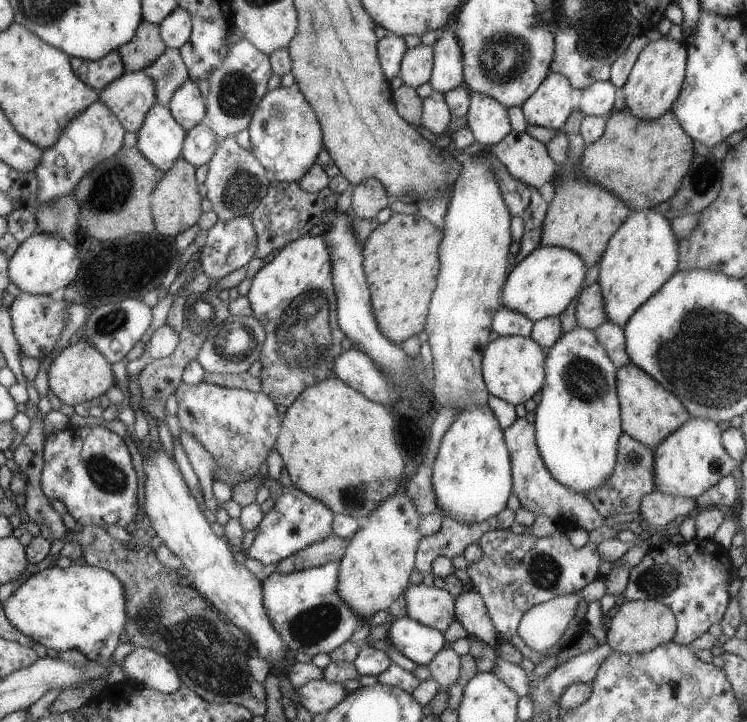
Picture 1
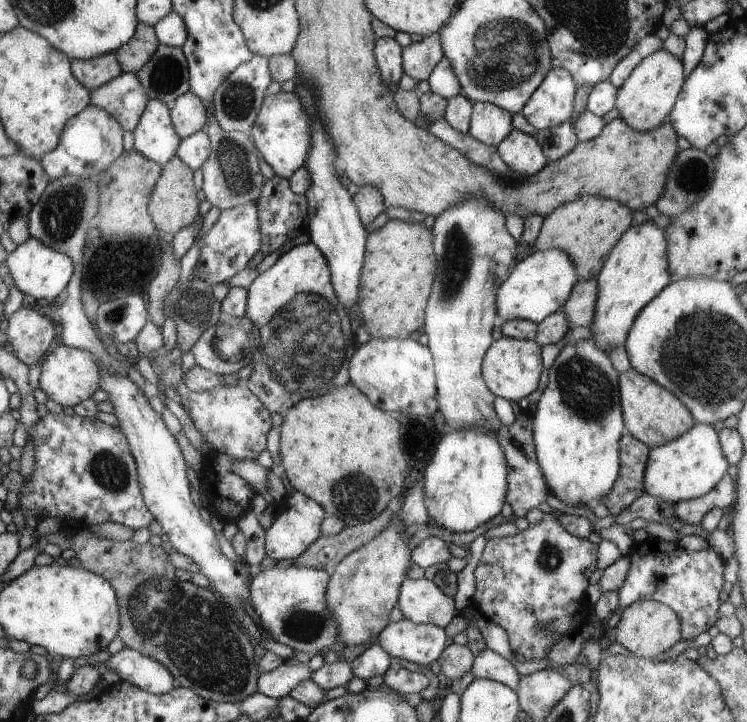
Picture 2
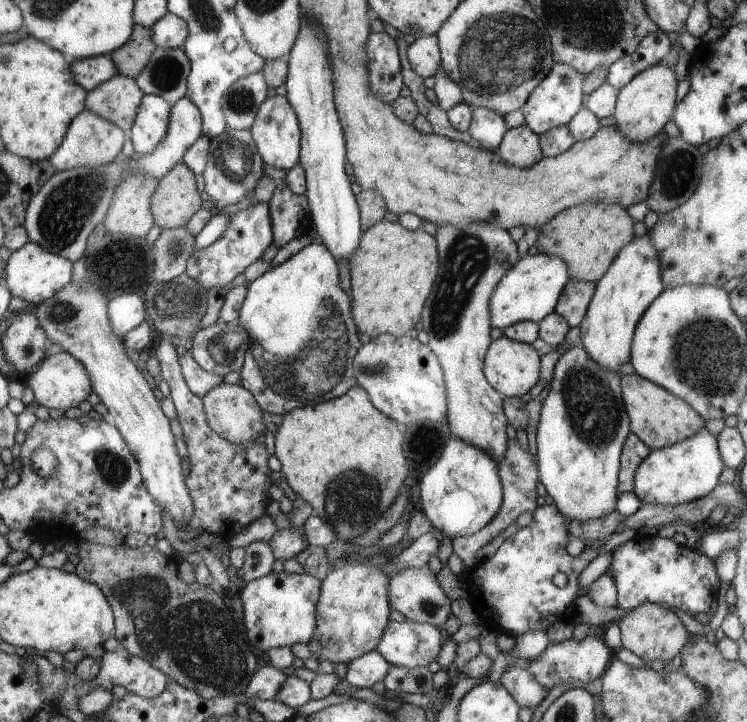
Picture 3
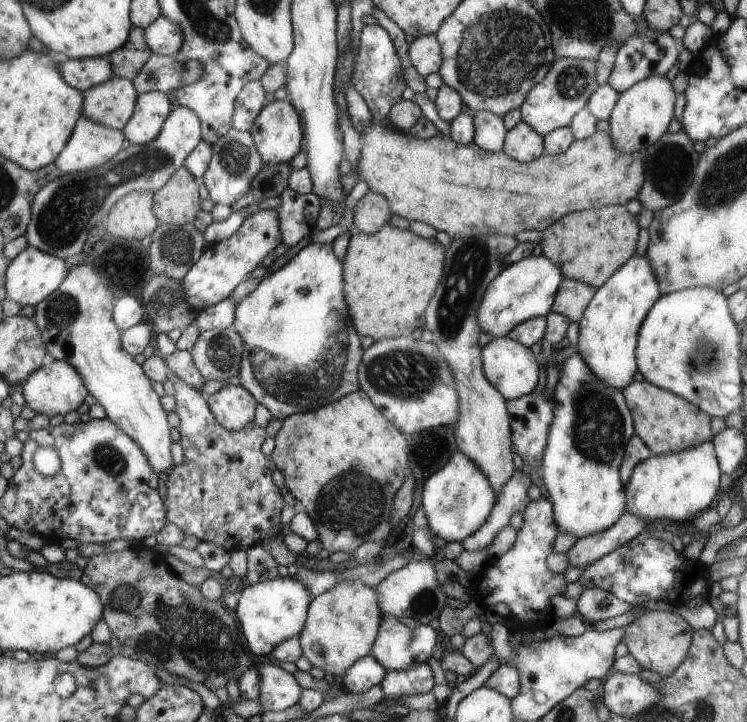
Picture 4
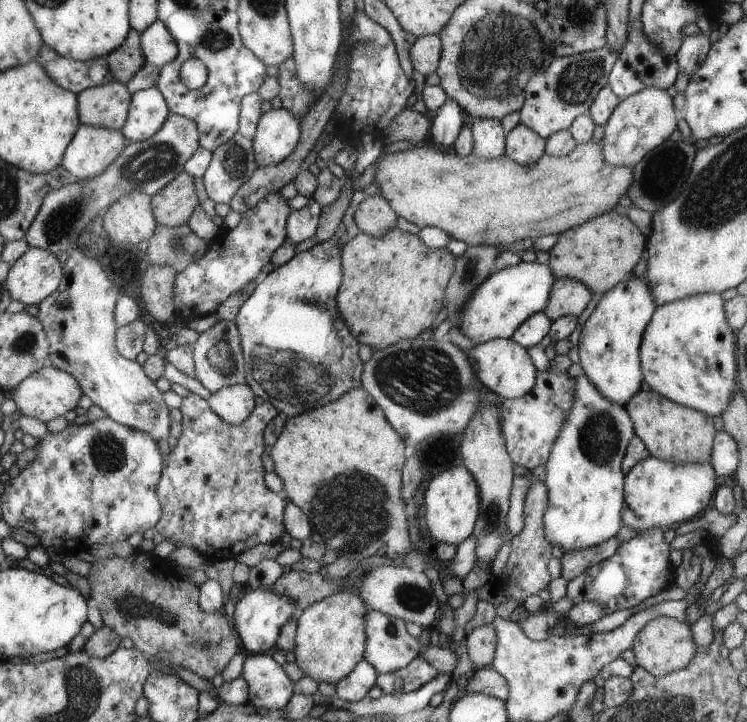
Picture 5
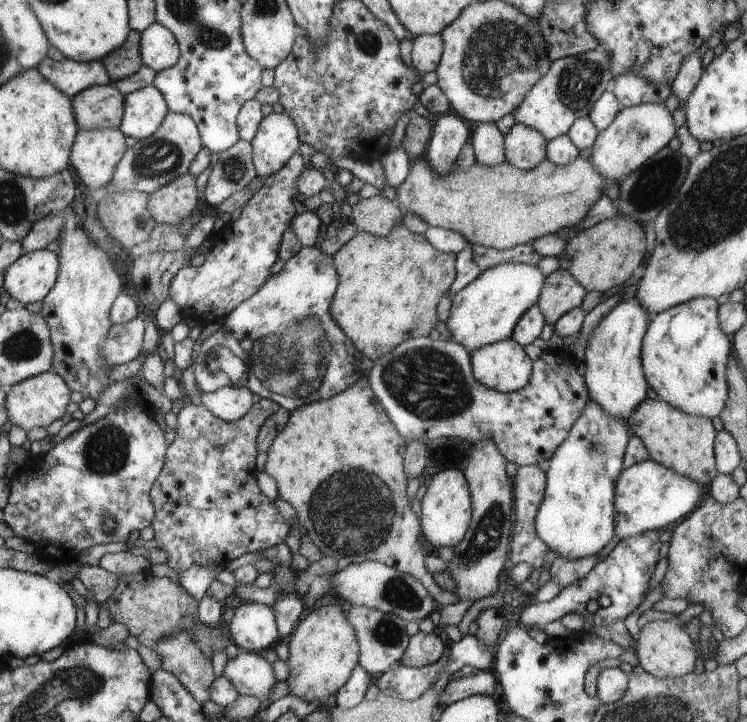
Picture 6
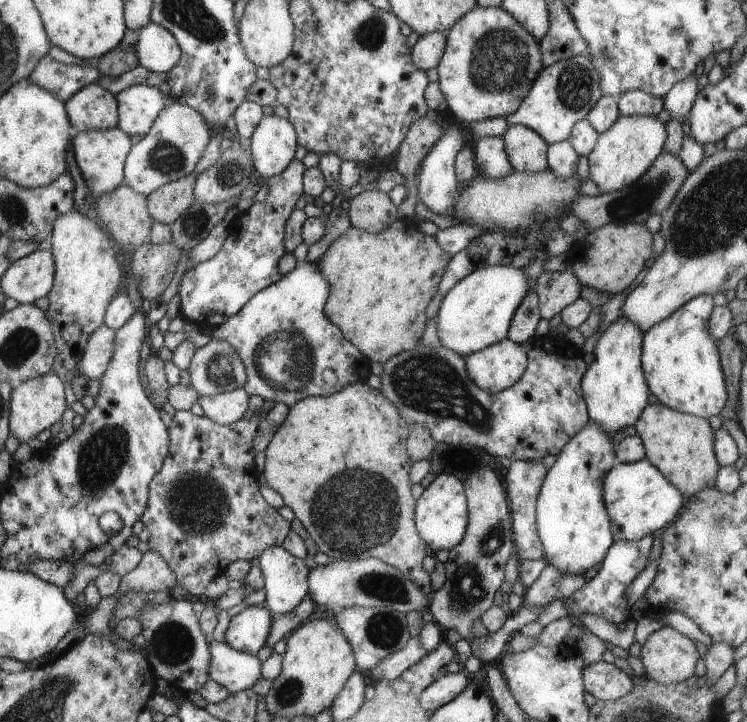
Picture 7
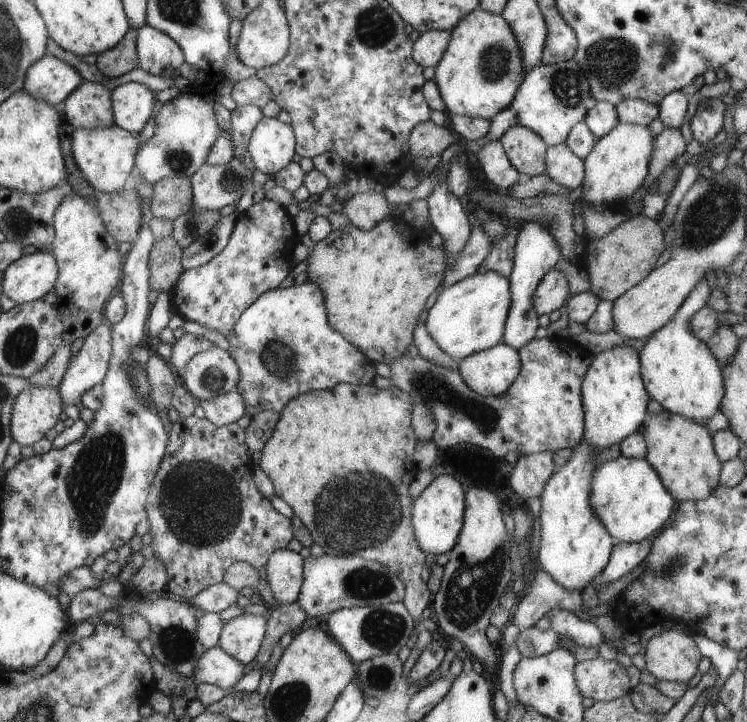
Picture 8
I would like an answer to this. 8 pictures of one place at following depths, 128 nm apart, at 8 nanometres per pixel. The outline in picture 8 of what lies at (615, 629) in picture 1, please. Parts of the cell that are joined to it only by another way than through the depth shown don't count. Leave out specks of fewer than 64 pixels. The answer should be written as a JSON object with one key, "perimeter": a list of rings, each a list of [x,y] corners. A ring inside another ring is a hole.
{"perimeter":[[[679,628],[664,629],[660,634],[654,635],[647,640],[647,645],[643,646],[642,653],[645,655],[647,669],[659,681],[671,680],[674,682],[688,682],[698,668],[698,662],[702,660],[702,654],[690,634],[682,634]]]}

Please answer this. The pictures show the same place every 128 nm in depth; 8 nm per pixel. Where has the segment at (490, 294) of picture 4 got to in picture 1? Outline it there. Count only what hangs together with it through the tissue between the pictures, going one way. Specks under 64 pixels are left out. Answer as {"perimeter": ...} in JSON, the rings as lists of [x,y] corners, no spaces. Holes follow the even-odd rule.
{"perimeter":[[[540,246],[510,269],[502,291],[502,305],[516,310],[533,322],[559,316],[583,291],[587,262],[578,252],[558,246]]]}

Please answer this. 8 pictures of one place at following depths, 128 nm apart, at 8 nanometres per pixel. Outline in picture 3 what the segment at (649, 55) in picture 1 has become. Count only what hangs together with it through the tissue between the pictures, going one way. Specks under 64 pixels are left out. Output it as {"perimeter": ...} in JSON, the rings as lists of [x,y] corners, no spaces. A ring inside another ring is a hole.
{"perimeter":[[[660,62],[639,72],[624,88],[619,89],[618,102],[615,106],[615,125],[628,141],[646,143],[666,126],[673,118],[674,100],[676,100],[676,76],[674,71]]]}

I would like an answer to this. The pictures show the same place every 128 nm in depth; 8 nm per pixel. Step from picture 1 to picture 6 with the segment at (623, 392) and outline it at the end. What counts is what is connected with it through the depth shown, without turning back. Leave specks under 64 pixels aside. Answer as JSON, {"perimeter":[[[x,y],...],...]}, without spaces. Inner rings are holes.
{"perimeter":[[[647,398],[626,421],[634,435],[639,436],[647,445],[650,459],[680,476],[709,485],[720,473],[715,460],[715,435],[718,432],[714,429],[711,418],[682,412],[662,399]]]}

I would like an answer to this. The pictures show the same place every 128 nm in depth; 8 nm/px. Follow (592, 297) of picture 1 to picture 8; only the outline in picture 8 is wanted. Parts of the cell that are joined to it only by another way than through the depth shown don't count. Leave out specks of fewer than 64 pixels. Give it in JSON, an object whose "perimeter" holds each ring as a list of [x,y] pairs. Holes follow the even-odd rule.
{"perimeter":[[[552,269],[540,279],[533,296],[533,304],[537,312],[550,314],[552,311],[563,306],[570,295],[569,282],[562,271]]]}

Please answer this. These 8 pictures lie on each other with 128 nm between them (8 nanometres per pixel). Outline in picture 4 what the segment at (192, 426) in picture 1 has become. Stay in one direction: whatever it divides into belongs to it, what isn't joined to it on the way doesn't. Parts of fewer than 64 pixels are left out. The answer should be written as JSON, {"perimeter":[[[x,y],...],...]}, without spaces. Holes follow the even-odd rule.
{"perimeter":[[[240,384],[224,385],[207,397],[216,420],[229,431],[237,431],[254,421],[258,401]]]}

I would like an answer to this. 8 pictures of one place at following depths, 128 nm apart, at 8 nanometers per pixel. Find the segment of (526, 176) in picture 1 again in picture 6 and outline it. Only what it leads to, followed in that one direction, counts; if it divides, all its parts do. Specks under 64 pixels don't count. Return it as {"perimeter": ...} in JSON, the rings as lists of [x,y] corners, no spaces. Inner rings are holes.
{"perimeter":[[[516,123],[505,134],[505,158],[522,170],[538,167],[547,158],[547,141],[536,129]]]}

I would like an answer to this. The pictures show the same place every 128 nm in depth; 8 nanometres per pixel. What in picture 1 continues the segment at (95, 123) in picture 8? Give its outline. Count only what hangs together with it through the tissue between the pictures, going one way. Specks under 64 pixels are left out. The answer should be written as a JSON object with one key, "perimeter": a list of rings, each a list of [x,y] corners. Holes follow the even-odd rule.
{"perimeter":[[[127,72],[99,92],[99,100],[115,113],[130,133],[143,127],[148,112],[155,106],[156,82],[148,72]]]}

